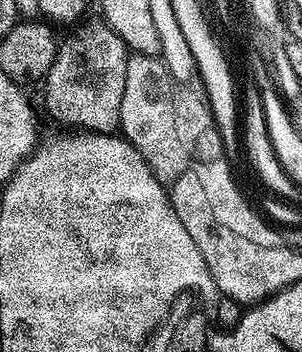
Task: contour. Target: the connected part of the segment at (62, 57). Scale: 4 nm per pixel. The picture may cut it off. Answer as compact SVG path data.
M106 23L79 28L72 36L62 37L53 66L45 77L47 84L47 112L55 120L68 124L68 129L82 130L87 134L111 134L119 128L121 94L125 94L125 70L129 49L123 39Z

